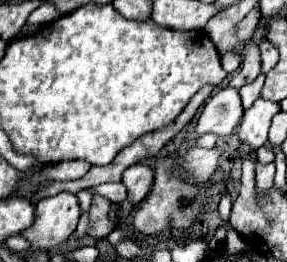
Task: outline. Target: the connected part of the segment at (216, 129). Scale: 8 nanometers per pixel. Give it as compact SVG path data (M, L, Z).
M226 87L216 91L204 105L204 111L198 119L196 133L216 133L216 135L230 135L244 115L240 95L234 87Z

